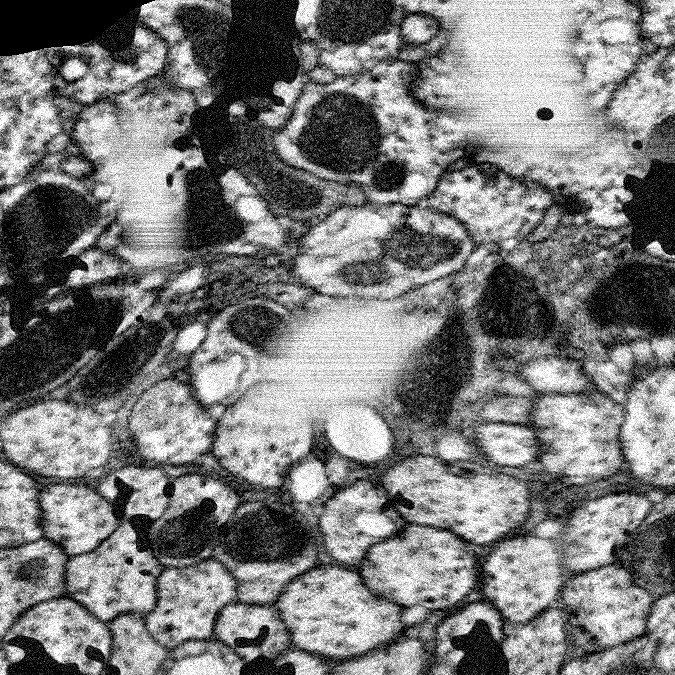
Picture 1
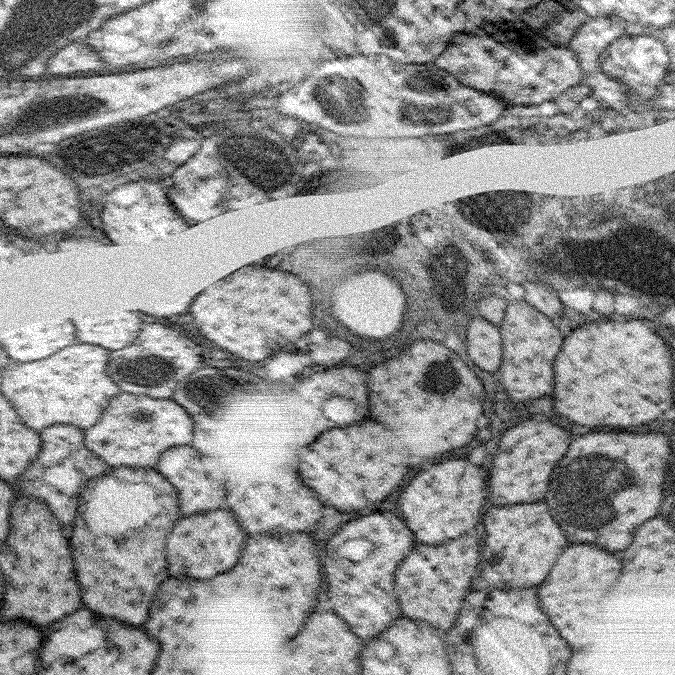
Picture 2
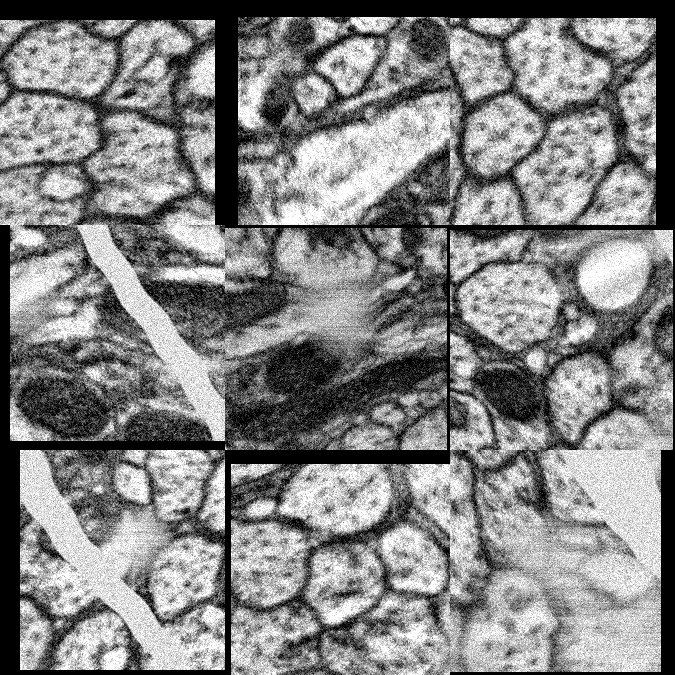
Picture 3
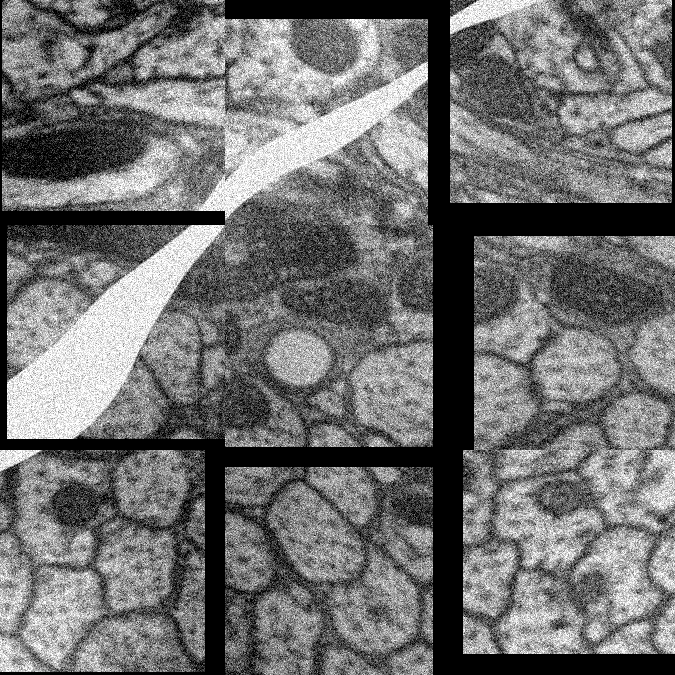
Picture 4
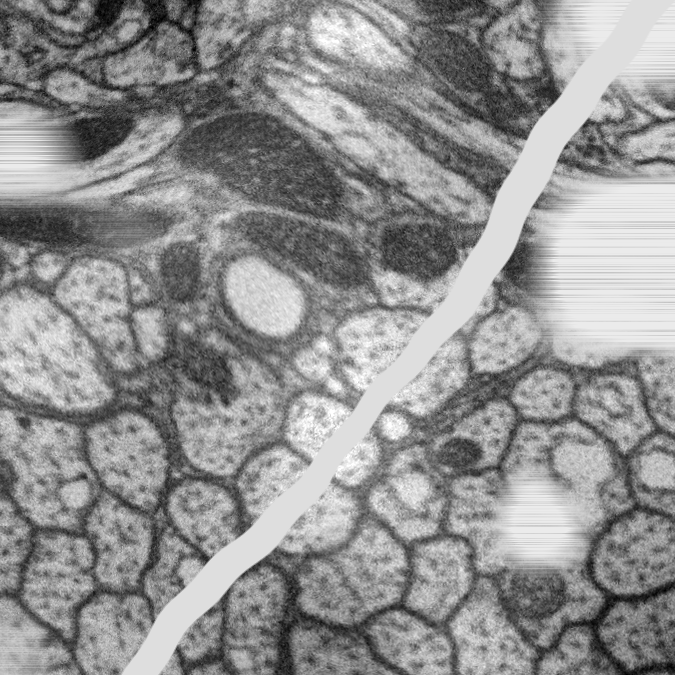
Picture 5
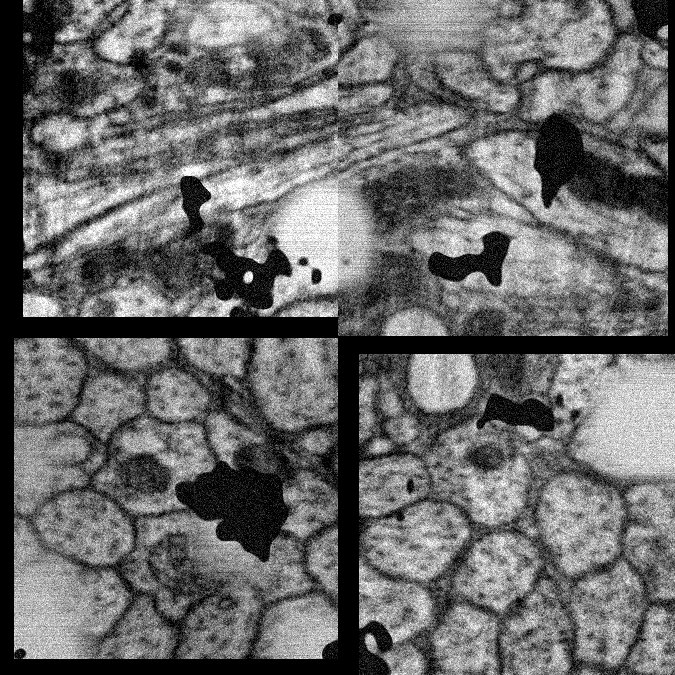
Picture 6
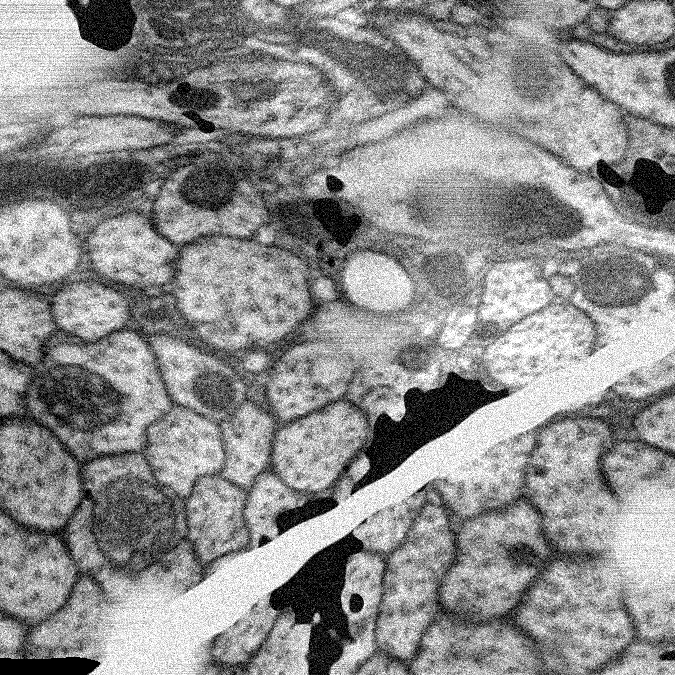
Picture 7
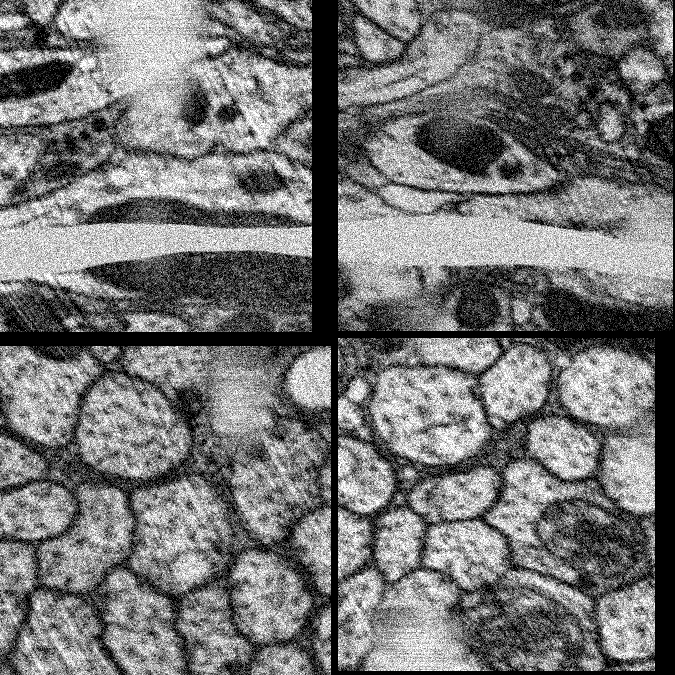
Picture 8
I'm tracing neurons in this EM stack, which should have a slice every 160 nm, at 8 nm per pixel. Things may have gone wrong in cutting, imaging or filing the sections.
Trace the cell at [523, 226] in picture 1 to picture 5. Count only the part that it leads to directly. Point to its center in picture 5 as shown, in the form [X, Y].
[161, 55]

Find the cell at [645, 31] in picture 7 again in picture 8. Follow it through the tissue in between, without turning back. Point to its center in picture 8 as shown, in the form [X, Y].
[81, 17]

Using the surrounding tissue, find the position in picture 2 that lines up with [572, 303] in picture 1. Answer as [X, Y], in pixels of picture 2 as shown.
[567, 238]

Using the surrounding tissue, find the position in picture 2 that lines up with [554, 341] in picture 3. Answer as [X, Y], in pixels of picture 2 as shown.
[301, 361]

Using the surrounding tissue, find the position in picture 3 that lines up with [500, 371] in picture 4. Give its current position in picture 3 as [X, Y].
[477, 288]

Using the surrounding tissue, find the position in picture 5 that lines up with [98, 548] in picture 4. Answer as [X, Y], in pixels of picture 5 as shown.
[84, 506]

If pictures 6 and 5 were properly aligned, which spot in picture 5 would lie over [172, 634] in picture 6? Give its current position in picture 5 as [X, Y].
[538, 673]

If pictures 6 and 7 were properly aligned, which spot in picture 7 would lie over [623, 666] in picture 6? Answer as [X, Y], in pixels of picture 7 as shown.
[516, 602]

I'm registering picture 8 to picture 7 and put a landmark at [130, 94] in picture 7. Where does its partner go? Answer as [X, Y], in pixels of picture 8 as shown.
[572, 190]

